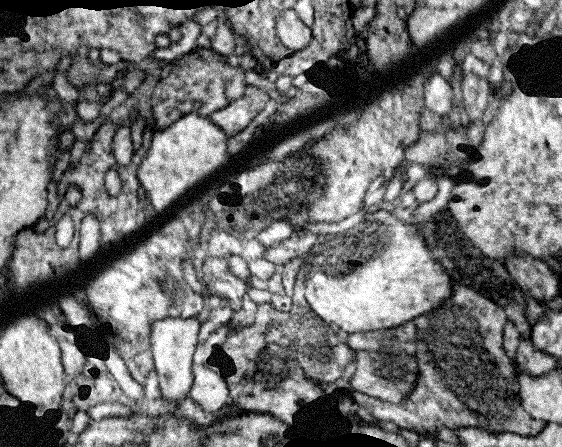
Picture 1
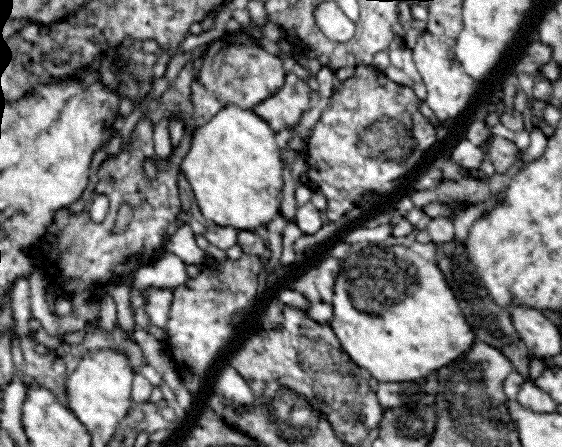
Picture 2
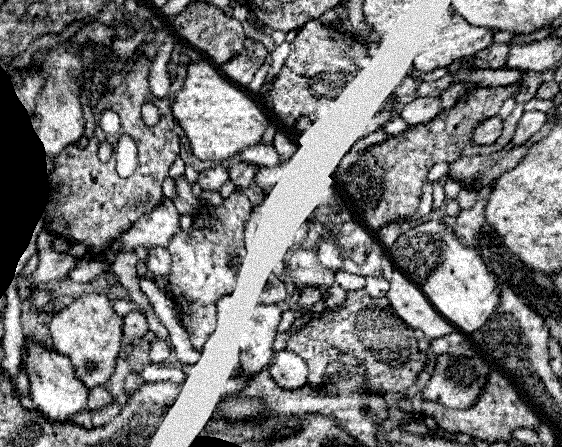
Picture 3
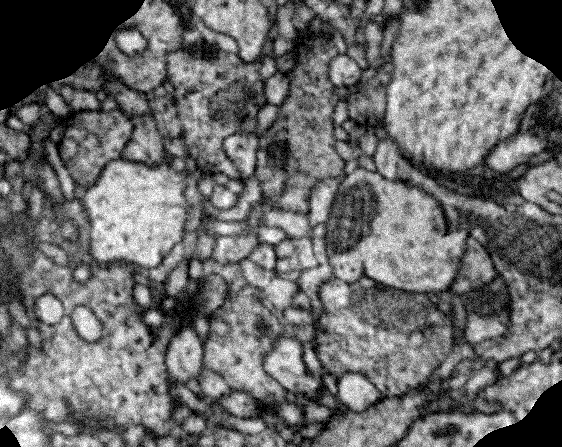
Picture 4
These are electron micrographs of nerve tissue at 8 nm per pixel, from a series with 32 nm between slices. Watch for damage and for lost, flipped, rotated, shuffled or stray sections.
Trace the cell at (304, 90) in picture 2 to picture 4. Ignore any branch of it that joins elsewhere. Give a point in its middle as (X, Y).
(146, 147)

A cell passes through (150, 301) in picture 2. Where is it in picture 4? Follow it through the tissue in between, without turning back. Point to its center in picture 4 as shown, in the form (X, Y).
(214, 386)

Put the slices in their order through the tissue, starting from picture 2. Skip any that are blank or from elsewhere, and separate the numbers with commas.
2, 1, 3, 4

